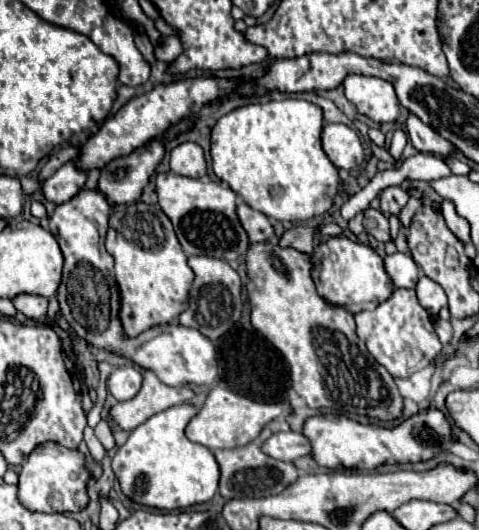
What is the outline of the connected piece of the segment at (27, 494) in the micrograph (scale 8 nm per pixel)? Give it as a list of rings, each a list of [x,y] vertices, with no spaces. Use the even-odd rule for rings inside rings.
[[[53,441],[39,445],[25,461],[19,471],[19,501],[29,511],[43,513],[65,513],[65,511],[81,511],[89,503],[87,497],[87,481],[89,471],[85,469],[85,457],[79,451],[65,449]]]

